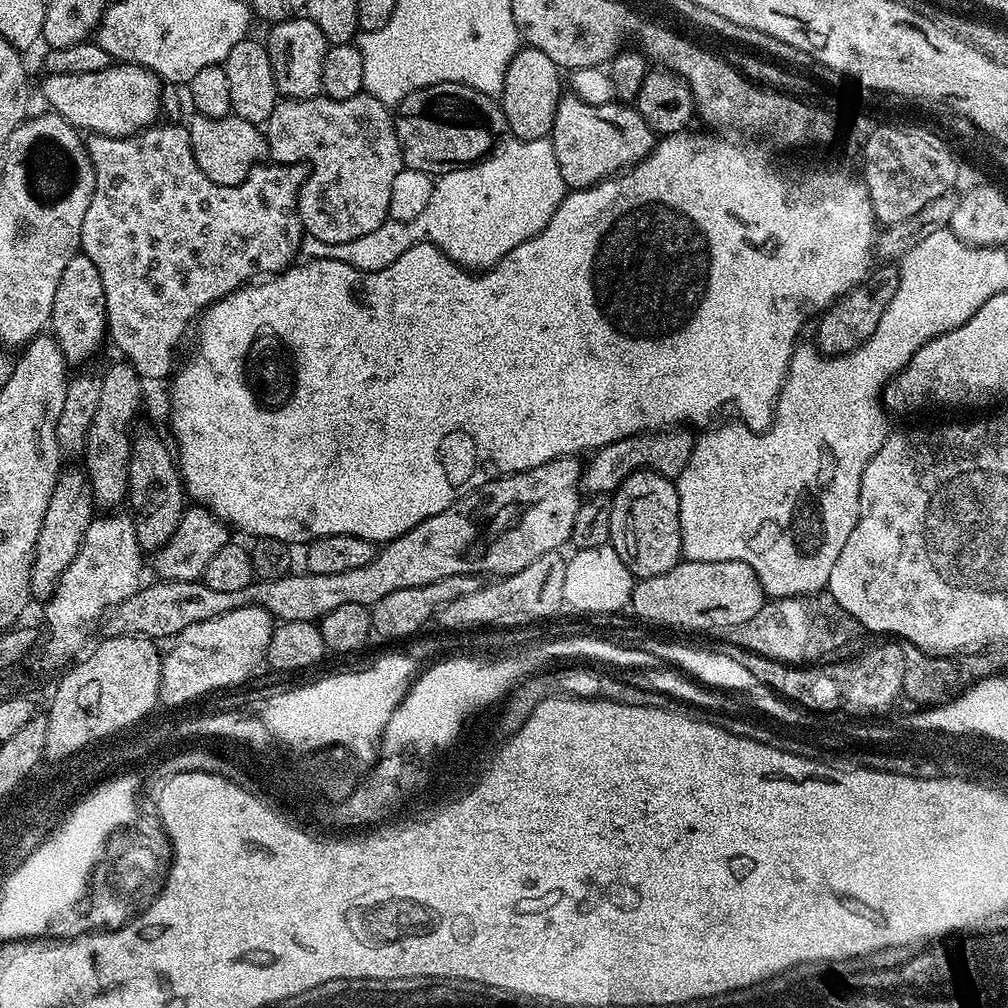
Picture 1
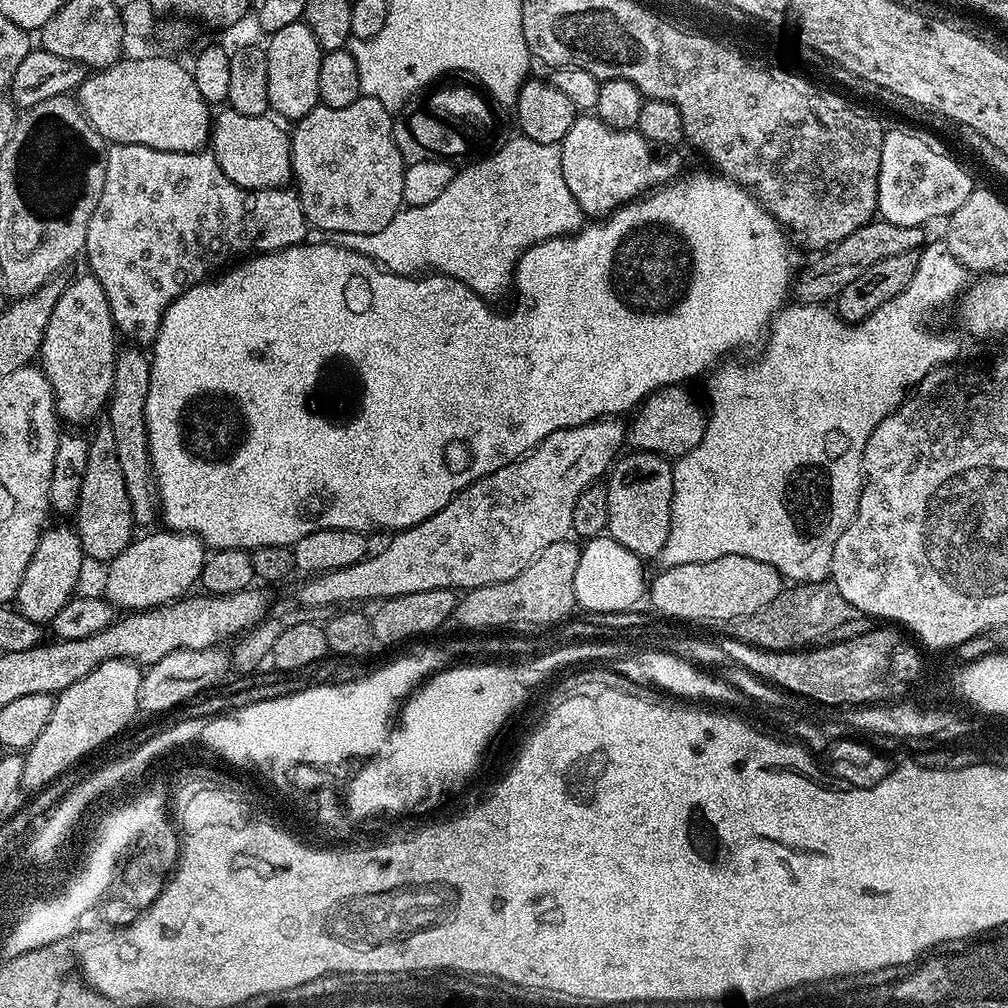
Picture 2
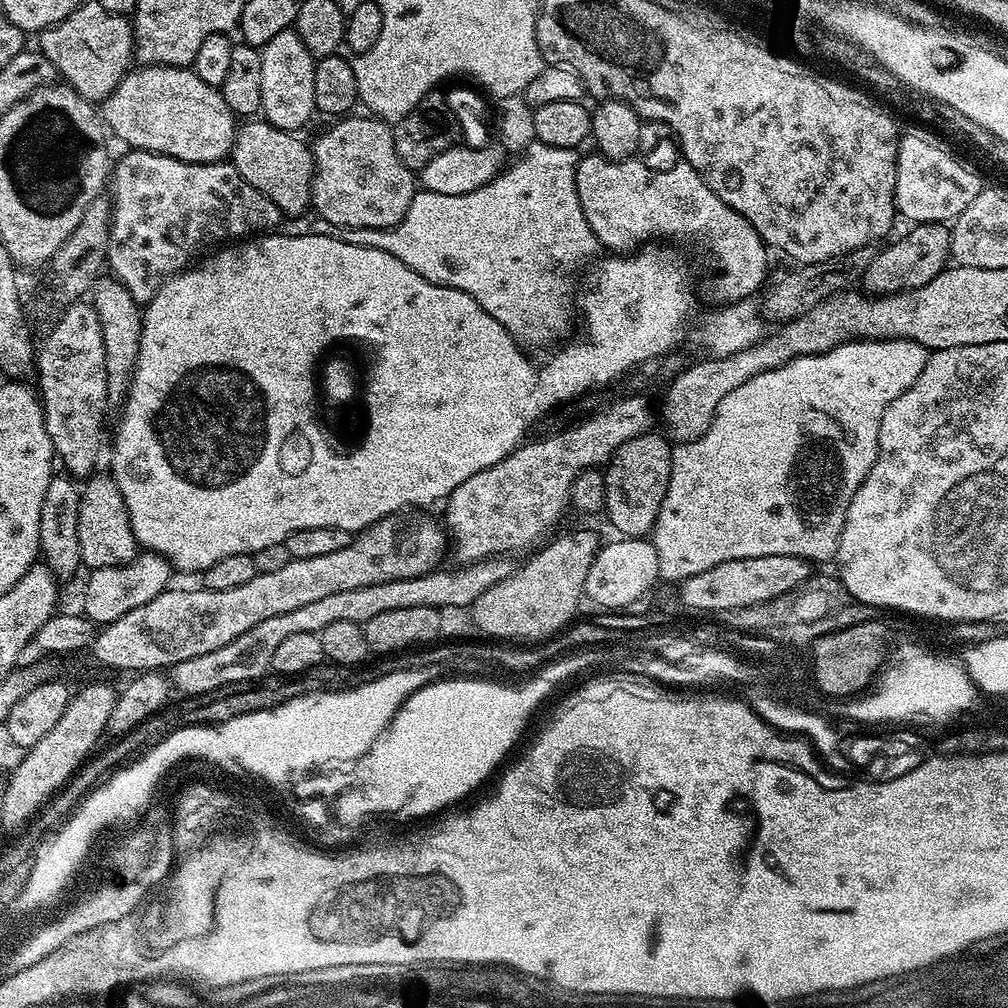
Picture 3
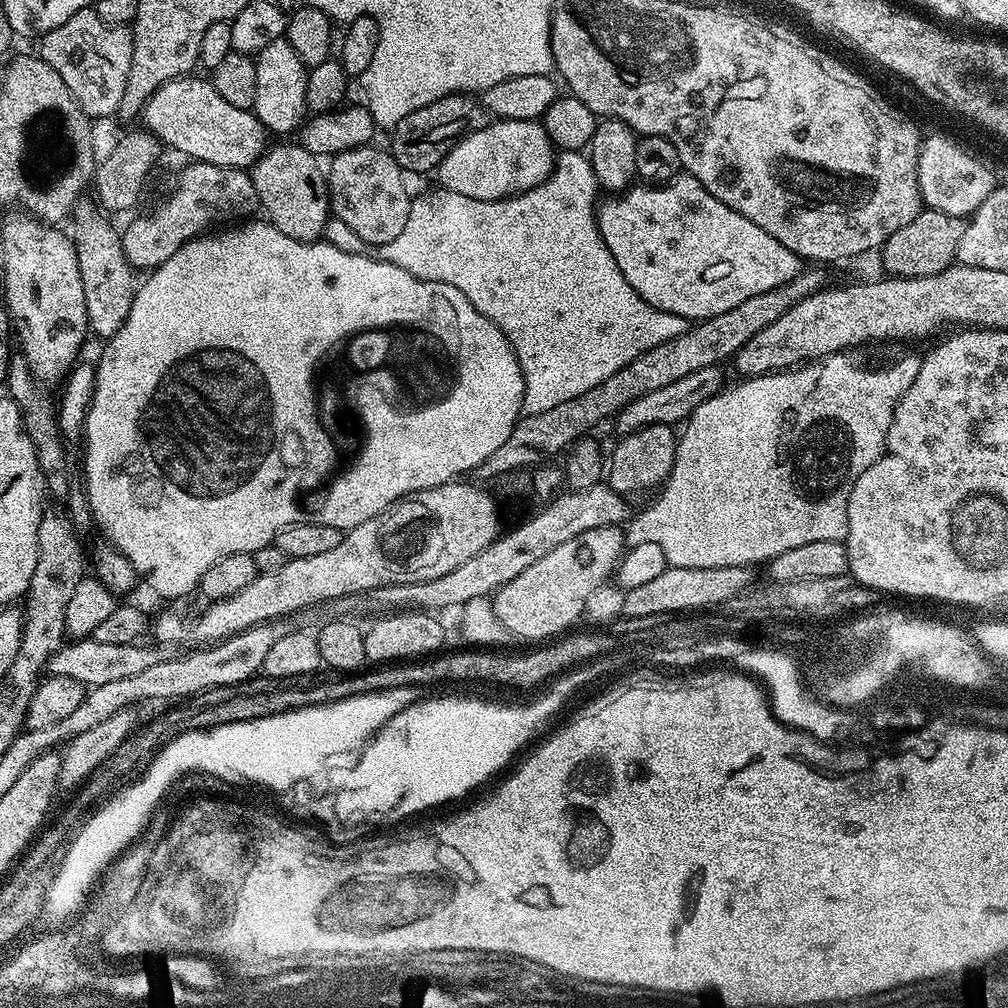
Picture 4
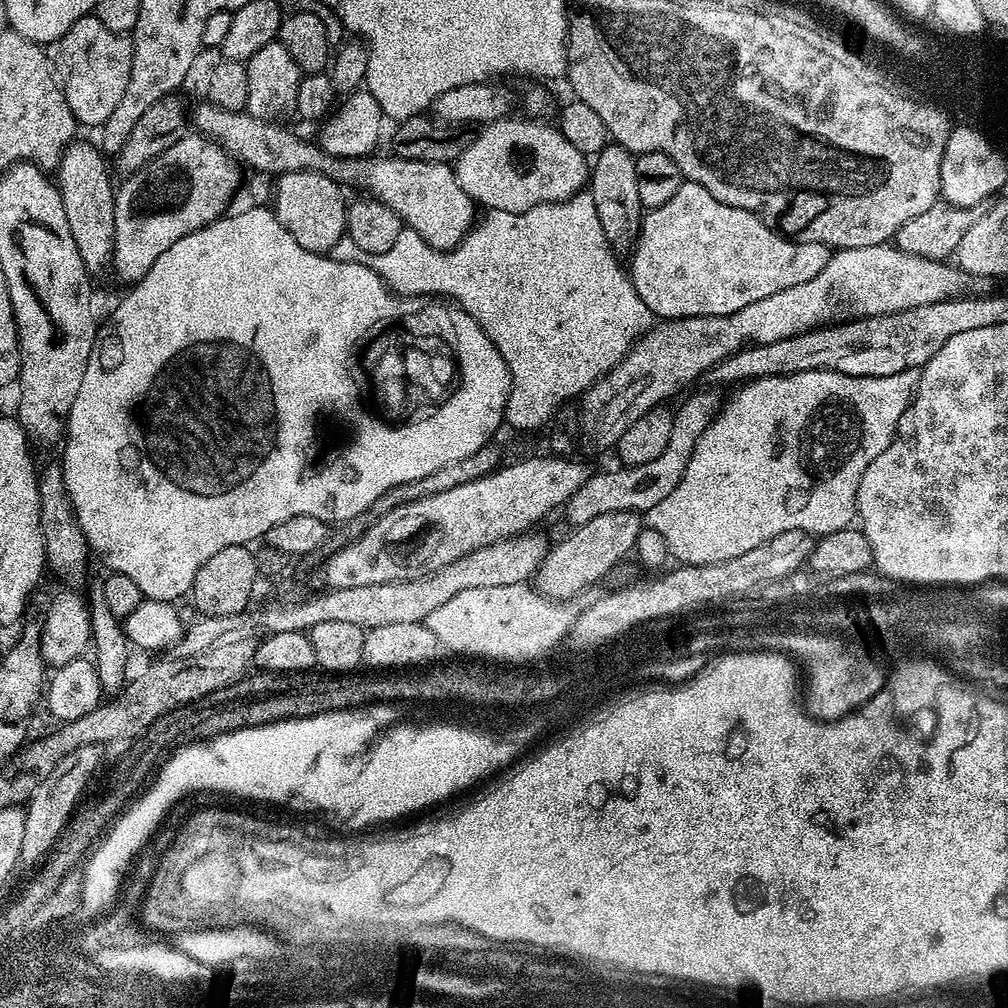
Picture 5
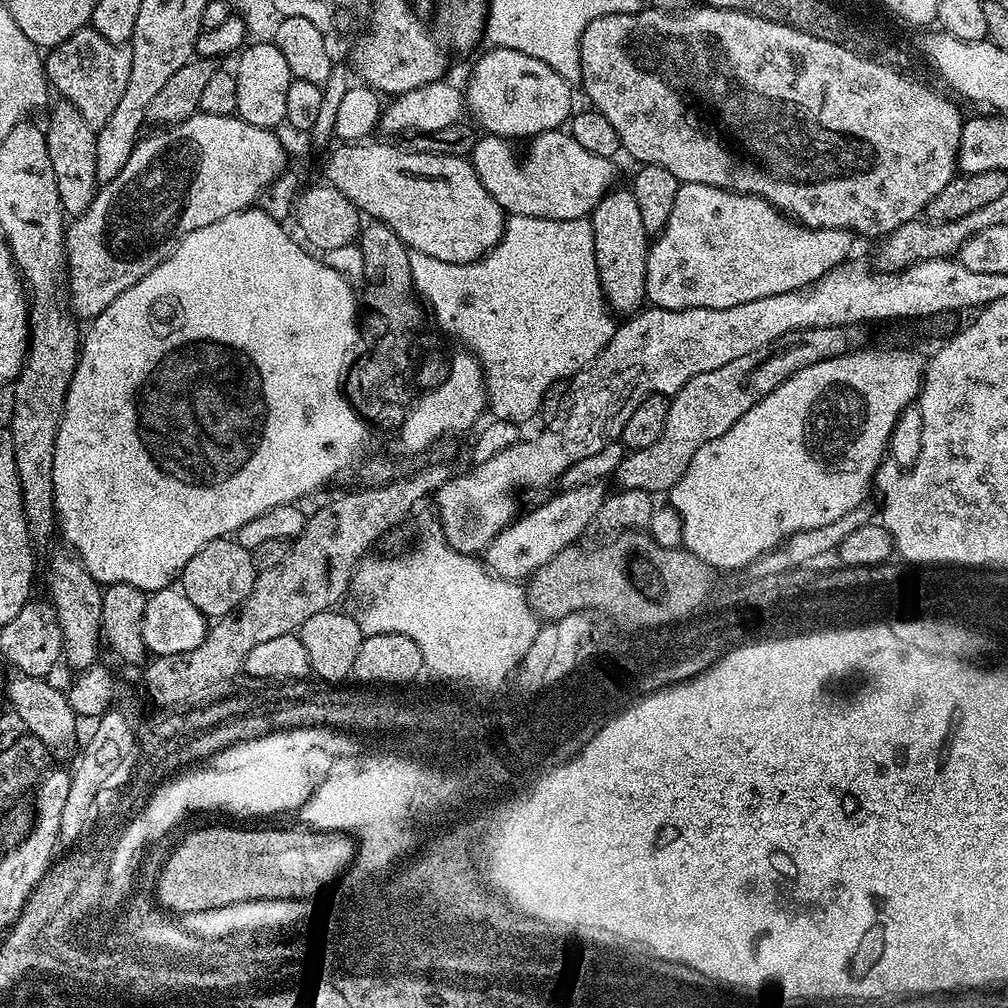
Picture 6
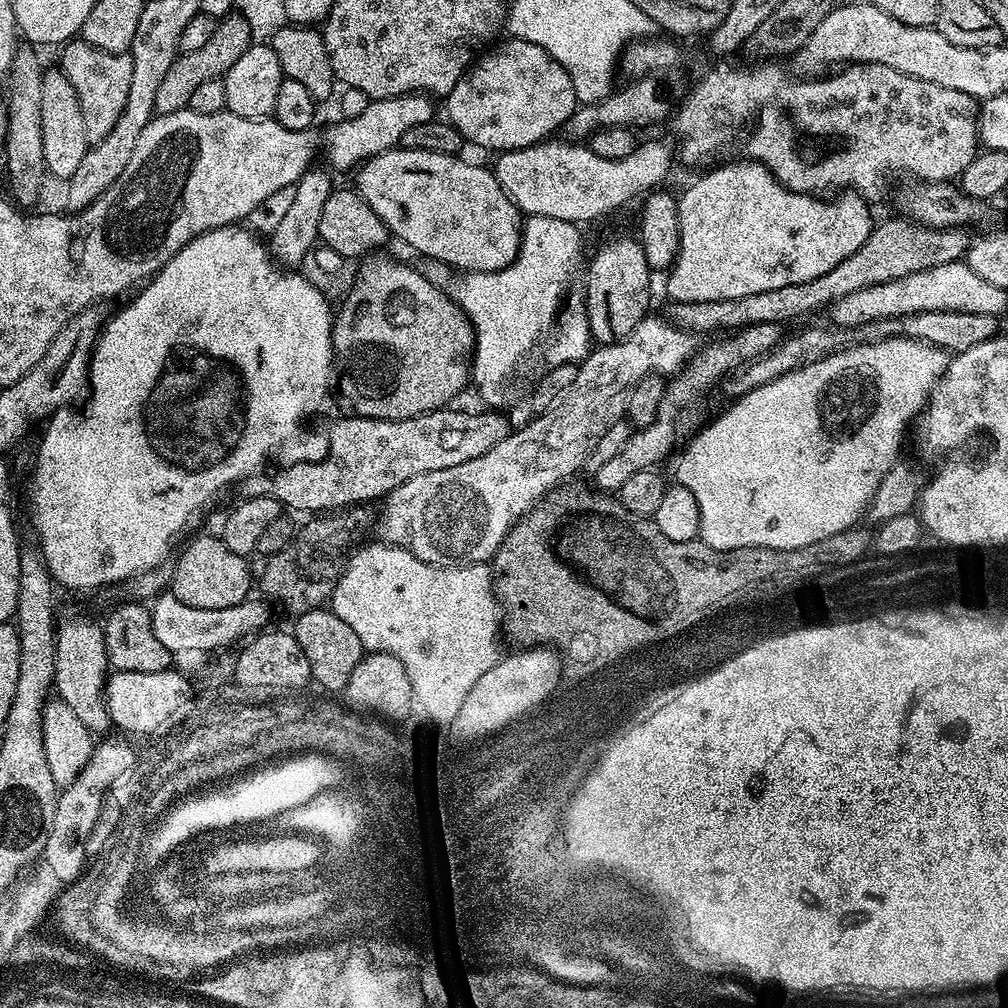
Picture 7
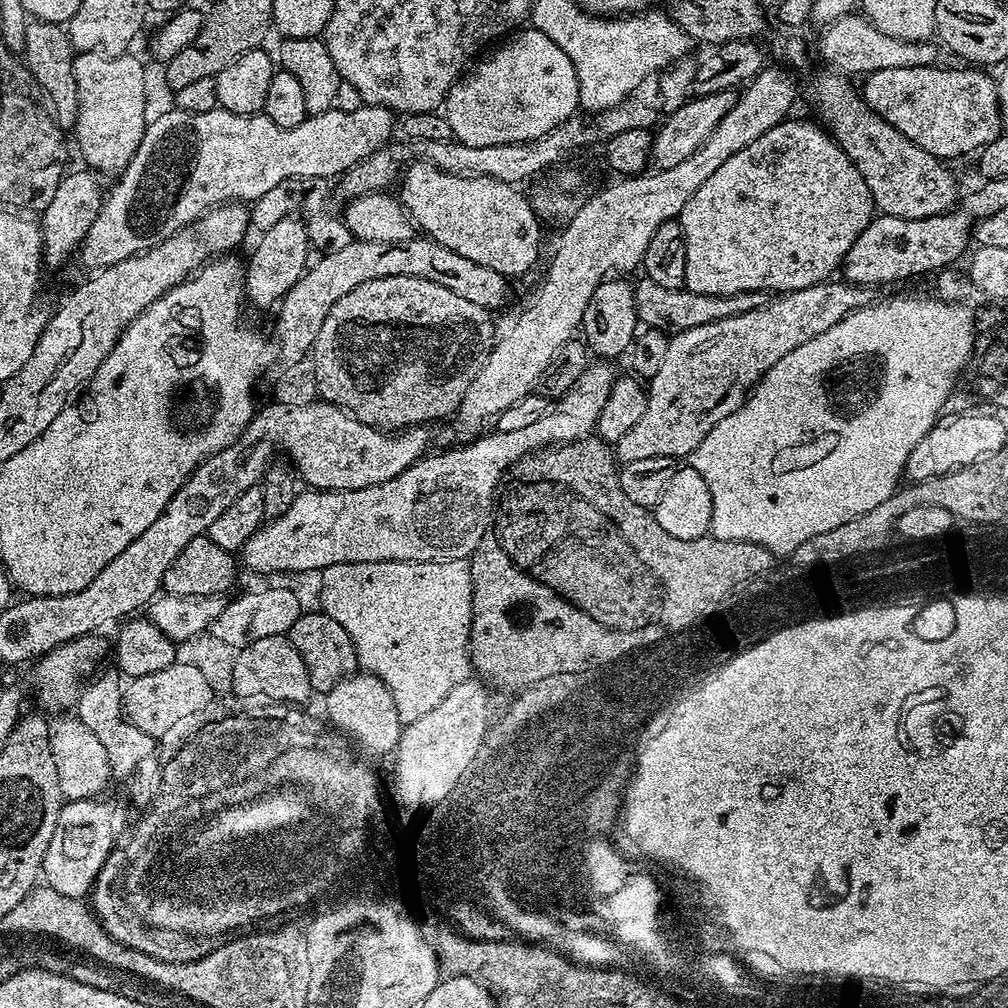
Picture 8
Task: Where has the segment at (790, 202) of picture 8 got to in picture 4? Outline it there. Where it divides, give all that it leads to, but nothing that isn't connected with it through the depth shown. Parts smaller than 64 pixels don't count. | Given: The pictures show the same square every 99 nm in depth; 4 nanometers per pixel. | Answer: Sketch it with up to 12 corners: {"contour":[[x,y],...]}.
{"contour":[[677,174],[599,205],[634,291],[709,320],[802,261]]}

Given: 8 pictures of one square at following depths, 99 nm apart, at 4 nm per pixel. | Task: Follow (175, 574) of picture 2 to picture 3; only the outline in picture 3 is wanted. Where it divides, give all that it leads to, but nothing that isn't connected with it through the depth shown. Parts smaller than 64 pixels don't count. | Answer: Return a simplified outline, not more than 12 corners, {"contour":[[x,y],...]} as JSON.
{"contour":[[144,550],[87,575],[82,612],[103,626],[146,606],[174,569]]}

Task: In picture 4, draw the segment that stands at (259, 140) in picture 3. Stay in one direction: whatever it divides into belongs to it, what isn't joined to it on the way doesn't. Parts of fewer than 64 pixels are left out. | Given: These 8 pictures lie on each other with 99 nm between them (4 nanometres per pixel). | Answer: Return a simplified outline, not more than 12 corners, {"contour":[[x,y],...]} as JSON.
{"contour":[[300,143],[250,169],[267,223],[304,244],[330,219],[325,169]]}

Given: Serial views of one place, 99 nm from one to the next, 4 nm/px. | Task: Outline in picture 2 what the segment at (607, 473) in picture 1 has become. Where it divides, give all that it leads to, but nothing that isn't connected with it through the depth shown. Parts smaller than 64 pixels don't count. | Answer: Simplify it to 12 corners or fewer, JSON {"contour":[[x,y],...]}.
{"contour":[[659,388],[631,417],[635,451],[679,458],[702,442],[703,408]]}

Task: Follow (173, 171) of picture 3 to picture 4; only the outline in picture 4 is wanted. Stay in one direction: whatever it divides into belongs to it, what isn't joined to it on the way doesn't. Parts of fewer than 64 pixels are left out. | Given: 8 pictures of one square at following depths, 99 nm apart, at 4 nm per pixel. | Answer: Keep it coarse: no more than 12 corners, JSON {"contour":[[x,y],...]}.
{"contour":[[192,162],[123,229],[133,269],[257,211],[245,169]]}

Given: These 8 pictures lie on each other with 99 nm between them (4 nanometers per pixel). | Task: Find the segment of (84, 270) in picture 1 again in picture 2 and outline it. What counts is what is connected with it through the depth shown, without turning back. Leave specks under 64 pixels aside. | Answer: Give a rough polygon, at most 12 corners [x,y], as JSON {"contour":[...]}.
{"contour":[[102,282],[64,286],[39,367],[65,425],[114,386],[118,333]]}

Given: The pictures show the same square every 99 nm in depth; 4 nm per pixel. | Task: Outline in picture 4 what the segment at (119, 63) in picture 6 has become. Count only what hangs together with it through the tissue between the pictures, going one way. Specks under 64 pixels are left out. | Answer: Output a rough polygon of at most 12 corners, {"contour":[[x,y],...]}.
{"contour":[[78,10],[39,37],[87,116],[119,113],[132,33]]}

